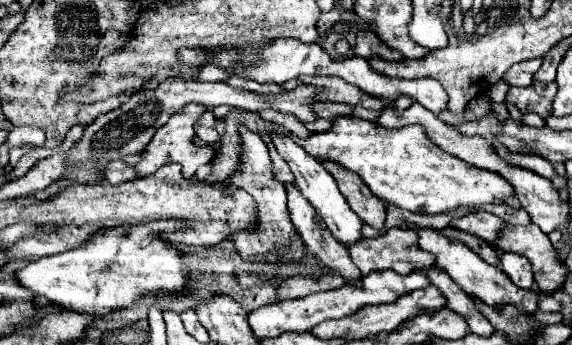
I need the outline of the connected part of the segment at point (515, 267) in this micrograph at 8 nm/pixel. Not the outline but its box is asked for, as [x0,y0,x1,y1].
[501,252,533,288]

